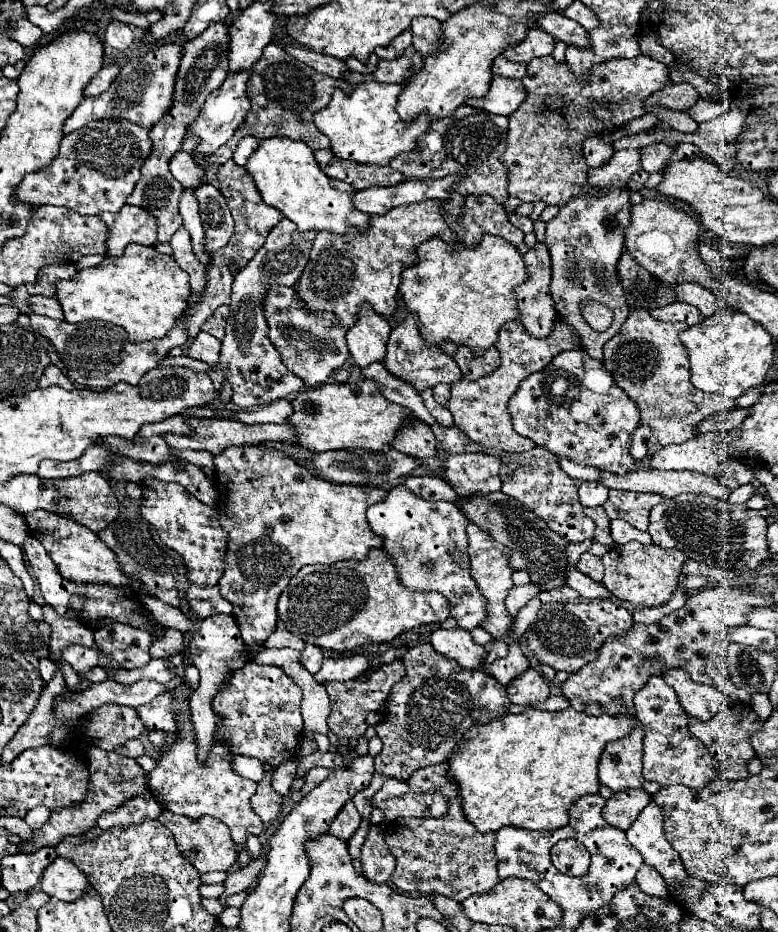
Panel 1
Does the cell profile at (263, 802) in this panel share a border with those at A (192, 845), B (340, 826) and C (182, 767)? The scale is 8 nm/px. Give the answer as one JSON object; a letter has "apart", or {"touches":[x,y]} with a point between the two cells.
{"A":"apart","B":"apart","C":{"touches":[254,809]}}

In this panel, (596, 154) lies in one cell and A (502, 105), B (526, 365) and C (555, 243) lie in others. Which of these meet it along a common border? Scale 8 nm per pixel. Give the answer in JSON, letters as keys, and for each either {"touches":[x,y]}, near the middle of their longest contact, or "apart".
{"A":"apart","B":"apart","C":{"touches":[604,162]}}

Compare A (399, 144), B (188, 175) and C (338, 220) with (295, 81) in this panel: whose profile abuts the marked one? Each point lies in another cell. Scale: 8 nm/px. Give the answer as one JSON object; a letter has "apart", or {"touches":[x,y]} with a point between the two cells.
{"A":{"touches":[314,122]},"B":{"touches":[199,163]},"C":{"touches":[290,139]}}

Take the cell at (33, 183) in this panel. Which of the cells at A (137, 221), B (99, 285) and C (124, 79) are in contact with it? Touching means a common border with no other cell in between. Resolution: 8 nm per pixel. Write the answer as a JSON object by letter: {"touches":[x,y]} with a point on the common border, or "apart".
{"A":{"touches":[111,211]},"B":"apart","C":{"touches":[109,118]}}

